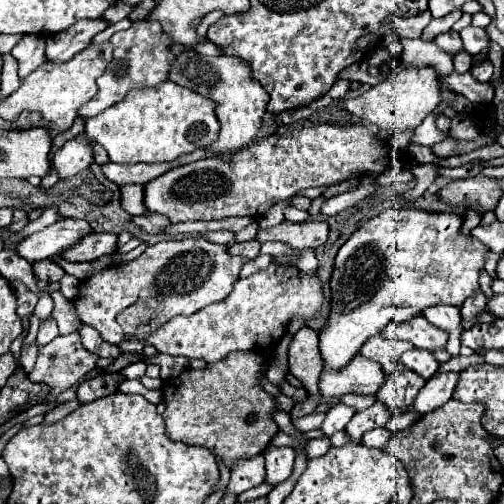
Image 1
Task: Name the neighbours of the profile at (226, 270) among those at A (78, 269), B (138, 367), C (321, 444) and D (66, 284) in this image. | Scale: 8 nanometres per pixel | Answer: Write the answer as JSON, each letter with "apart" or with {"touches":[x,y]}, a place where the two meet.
{"A":{"touches":[96,271]},"B":"apart","C":"apart","D":{"touches":[77,292]}}

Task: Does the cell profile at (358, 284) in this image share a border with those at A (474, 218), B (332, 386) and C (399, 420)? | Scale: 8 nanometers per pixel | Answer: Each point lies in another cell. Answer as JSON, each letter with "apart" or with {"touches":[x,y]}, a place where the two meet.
{"A":{"touches":[461,227]},"B":{"touches":[342,367]},"C":"apart"}

